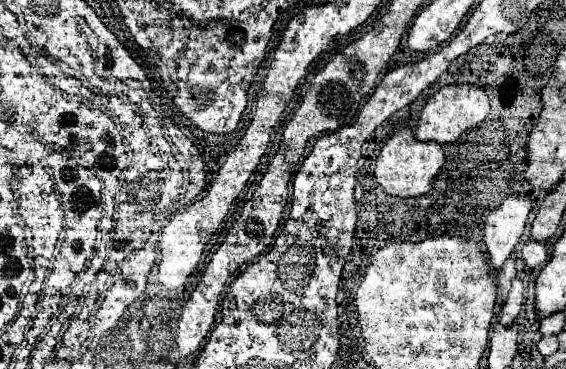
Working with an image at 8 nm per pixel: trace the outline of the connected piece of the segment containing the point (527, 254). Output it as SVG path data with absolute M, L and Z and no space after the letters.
M533 239L523 245L523 253L521 255L523 255L523 263L529 269L537 269L537 267L545 265L545 261L549 257L547 247L543 243L539 243L539 241L533 241Z

